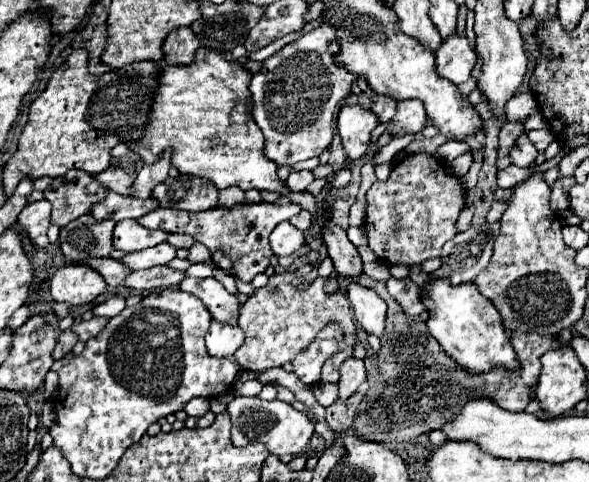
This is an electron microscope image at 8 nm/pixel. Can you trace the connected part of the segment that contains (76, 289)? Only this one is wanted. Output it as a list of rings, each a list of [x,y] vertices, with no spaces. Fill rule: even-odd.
[[[65,265],[53,275],[49,291],[57,303],[87,305],[93,303],[105,291],[105,287],[105,279],[91,267]]]

